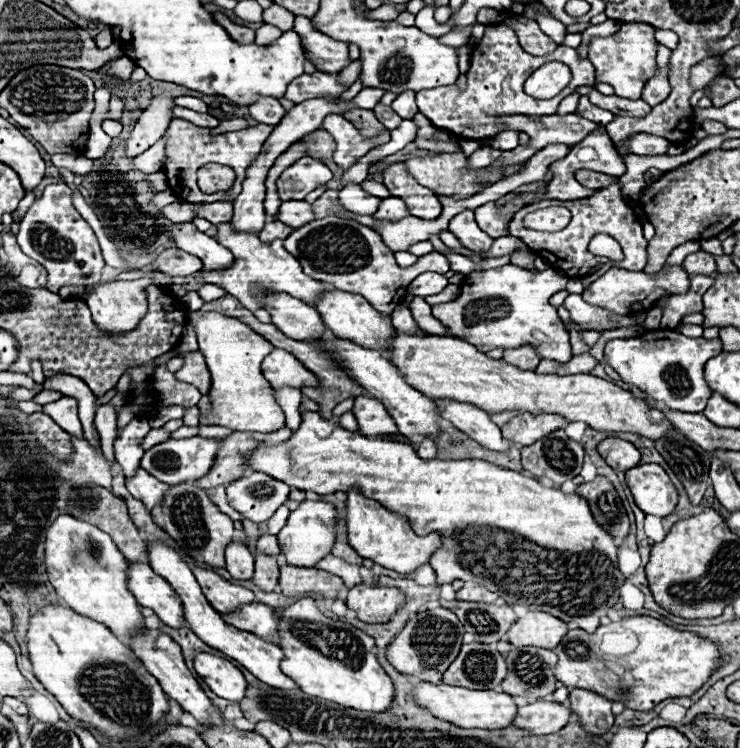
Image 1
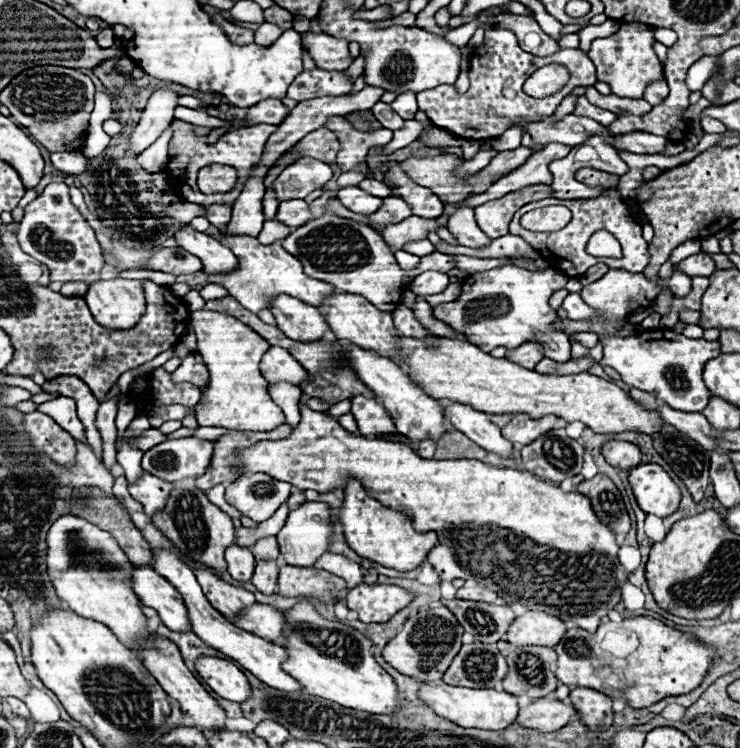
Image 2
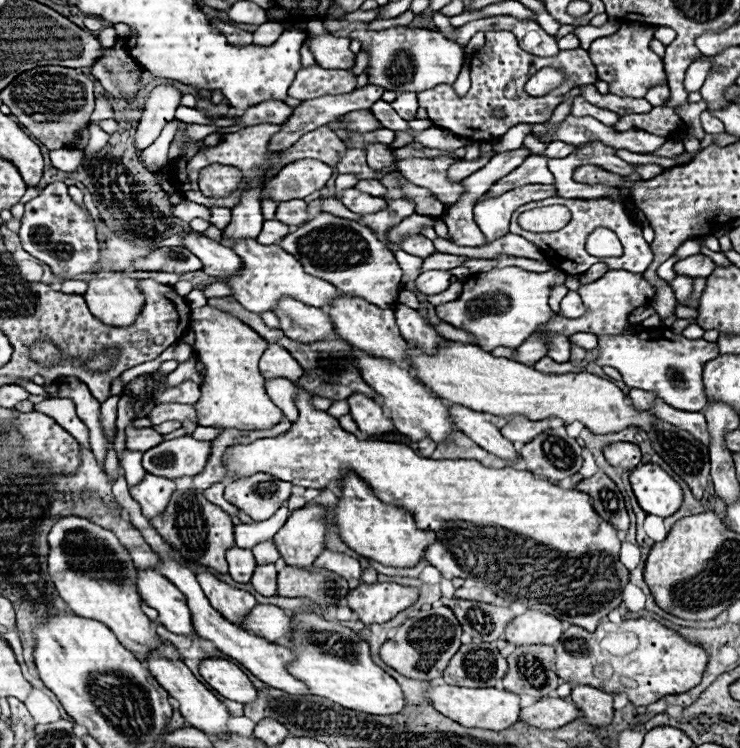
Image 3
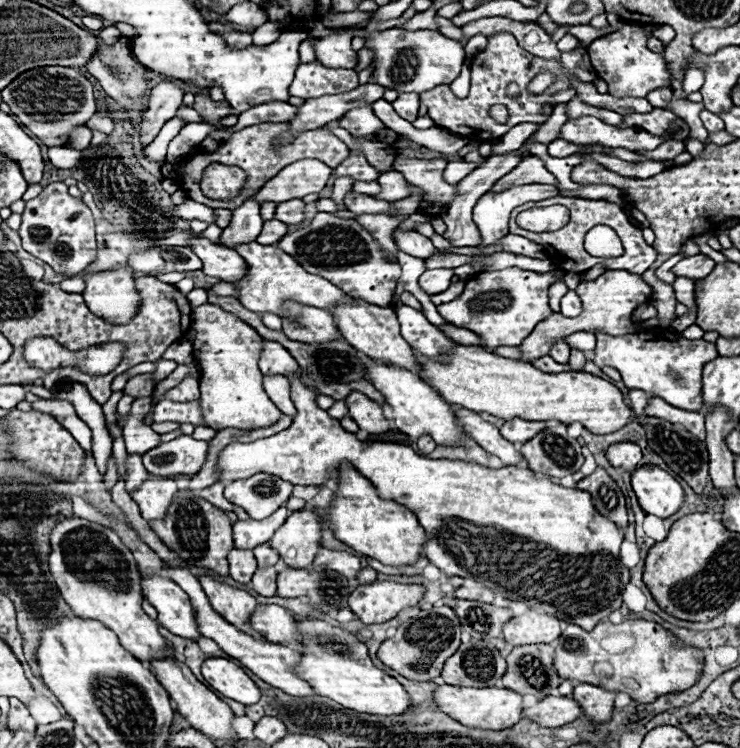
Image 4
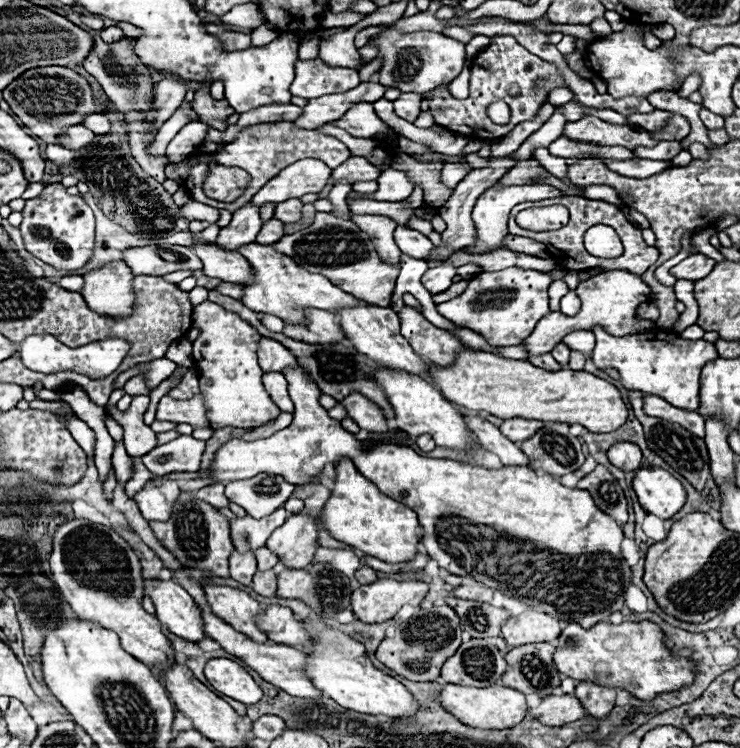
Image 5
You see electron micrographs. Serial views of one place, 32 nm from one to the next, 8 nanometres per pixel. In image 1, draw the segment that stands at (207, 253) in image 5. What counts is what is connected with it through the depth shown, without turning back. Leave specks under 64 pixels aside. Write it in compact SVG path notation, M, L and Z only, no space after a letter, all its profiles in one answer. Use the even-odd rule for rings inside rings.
M192 222L188 224L176 224L170 230L170 238L176 242L180 250L186 250L188 254L194 254L202 260L204 270L226 270L234 264L234 256L228 248L218 244L212 236L206 236L204 232L198 232Z

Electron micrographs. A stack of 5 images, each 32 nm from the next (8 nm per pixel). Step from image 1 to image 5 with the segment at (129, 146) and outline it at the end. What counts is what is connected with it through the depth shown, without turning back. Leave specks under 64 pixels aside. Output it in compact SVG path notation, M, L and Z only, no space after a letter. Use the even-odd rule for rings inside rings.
M166 76L156 84L152 112L154 112L154 122L158 126L176 112L176 108L184 102L186 92L188 92L186 84L176 76Z

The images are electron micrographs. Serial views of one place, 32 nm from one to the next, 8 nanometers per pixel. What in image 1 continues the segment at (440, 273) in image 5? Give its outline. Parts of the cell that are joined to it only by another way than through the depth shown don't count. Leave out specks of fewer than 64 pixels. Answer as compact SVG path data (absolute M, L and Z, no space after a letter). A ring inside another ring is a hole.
M424 272L412 280L408 292L414 296L432 296L440 294L448 286L448 278L438 272Z

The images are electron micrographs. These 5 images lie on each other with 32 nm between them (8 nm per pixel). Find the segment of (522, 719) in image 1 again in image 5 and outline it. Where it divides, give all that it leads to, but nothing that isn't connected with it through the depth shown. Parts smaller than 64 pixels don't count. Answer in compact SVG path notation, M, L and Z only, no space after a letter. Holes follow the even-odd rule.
M560 694L560 696L546 696L538 708L528 710L534 718L540 718L546 726L564 726L570 722L576 722L586 716L584 706L580 700L572 694Z

